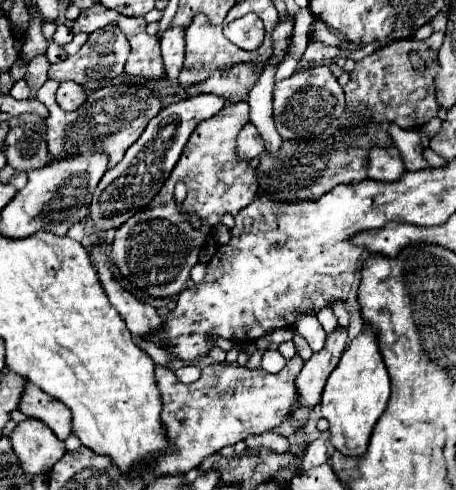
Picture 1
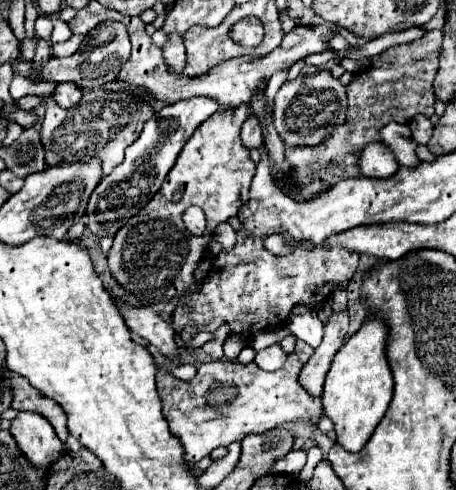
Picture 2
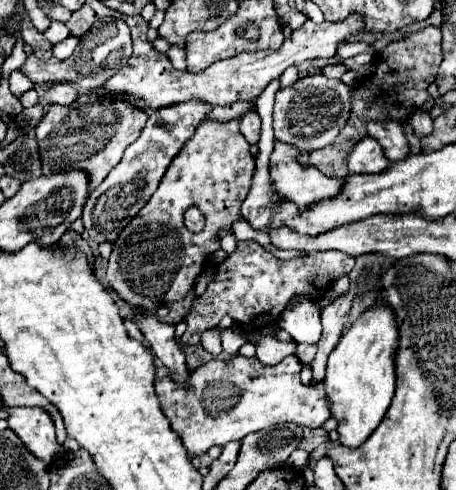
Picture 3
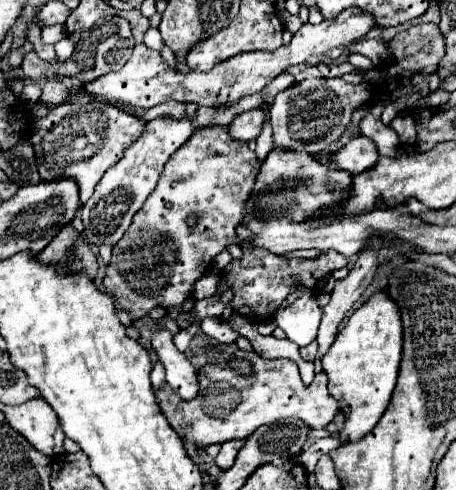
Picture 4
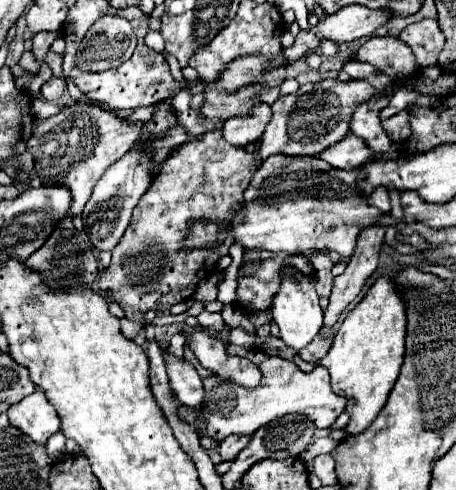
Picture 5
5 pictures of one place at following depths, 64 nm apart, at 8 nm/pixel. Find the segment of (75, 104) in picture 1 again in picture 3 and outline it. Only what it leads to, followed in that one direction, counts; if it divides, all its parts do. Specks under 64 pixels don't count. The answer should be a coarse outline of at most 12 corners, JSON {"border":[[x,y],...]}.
{"border":[[70,82],[52,84],[44,92],[44,104],[68,106],[78,98]]}

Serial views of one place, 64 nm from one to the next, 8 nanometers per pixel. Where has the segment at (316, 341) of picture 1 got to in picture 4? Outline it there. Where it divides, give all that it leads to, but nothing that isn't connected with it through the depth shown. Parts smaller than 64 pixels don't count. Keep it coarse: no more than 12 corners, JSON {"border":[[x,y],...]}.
{"border":[[296,288],[274,314],[298,346],[316,340],[320,306],[312,290]]}

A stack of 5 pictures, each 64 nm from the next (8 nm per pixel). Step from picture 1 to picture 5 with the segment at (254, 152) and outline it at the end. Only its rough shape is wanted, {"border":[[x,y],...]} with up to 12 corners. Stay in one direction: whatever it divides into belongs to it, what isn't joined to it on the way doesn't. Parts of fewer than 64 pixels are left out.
{"border":[[256,104],[250,116],[224,122],[224,140],[246,146],[262,136],[270,118],[268,104]]}

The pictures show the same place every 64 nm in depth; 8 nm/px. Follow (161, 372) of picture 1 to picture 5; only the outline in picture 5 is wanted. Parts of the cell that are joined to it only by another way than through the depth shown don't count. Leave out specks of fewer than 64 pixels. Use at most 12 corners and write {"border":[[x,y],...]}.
{"border":[[246,350],[262,382],[204,378],[200,412],[180,420],[222,442],[286,414],[330,428],[346,400],[326,368]]}

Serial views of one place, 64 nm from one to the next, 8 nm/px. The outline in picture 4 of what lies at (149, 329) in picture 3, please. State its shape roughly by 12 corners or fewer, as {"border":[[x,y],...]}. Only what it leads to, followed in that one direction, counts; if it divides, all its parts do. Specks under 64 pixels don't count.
{"border":[[152,326],[152,348],[166,382],[184,400],[198,396],[196,368],[166,328]]}

